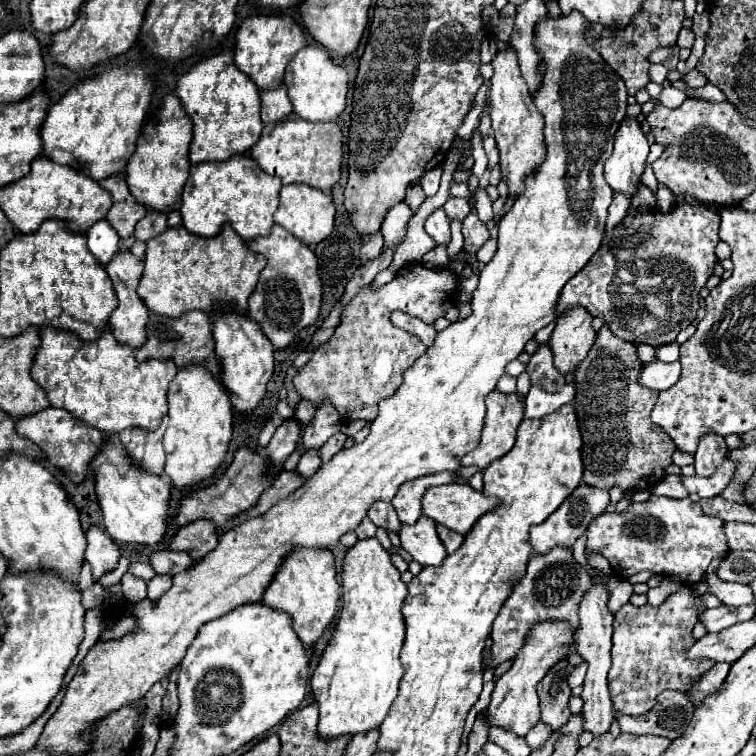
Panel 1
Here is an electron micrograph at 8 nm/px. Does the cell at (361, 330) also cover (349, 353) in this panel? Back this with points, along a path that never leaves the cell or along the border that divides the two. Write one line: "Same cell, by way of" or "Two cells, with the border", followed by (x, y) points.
Same cell, by way of (351, 342)

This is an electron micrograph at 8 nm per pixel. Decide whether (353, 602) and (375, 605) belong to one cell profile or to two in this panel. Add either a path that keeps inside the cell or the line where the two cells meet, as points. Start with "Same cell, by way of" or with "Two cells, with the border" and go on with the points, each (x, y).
Same cell, by way of (372, 599)

